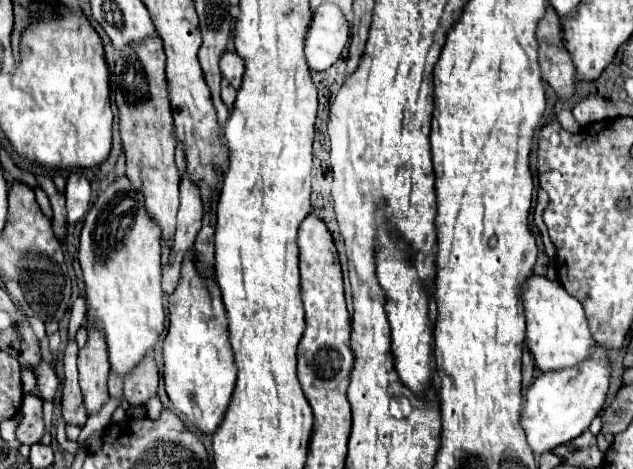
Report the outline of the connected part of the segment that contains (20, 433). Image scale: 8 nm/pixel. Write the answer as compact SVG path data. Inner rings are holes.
M35 395L23 397L23 421L17 429L17 437L25 445L39 443L45 435L45 421L43 421L43 399Z

